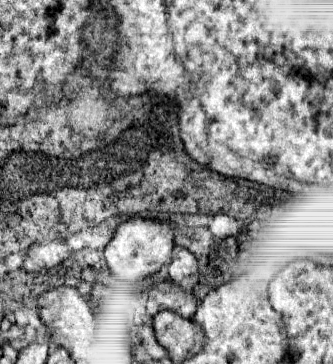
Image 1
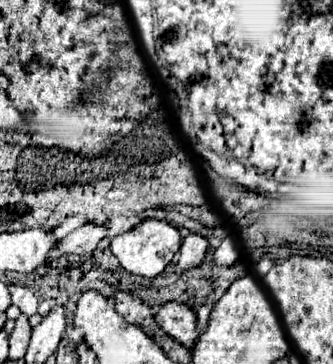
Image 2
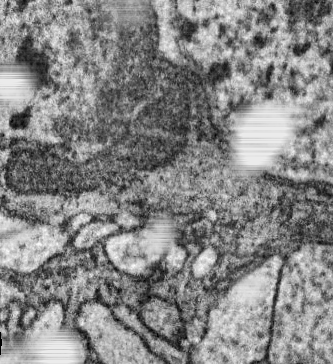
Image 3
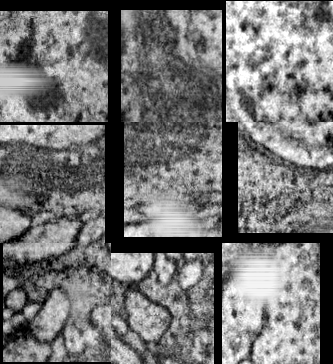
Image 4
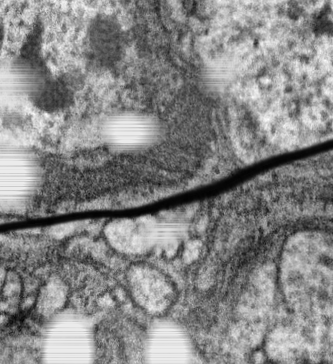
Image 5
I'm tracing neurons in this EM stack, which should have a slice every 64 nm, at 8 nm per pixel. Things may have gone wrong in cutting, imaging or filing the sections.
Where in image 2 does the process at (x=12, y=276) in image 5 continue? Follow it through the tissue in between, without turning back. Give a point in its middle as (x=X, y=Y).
(x=20, y=339)

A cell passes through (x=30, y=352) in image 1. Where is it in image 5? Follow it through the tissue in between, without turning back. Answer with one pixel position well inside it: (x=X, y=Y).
(x=53, y=297)

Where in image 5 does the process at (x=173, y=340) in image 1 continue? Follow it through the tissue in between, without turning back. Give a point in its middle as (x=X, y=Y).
(x=154, y=292)

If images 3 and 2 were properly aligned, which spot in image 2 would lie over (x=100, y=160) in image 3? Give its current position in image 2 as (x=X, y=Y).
(x=117, y=152)

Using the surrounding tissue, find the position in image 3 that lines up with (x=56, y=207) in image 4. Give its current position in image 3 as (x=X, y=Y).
(x=63, y=204)

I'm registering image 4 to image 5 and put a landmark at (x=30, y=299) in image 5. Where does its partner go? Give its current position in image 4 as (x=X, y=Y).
(x=34, y=306)

